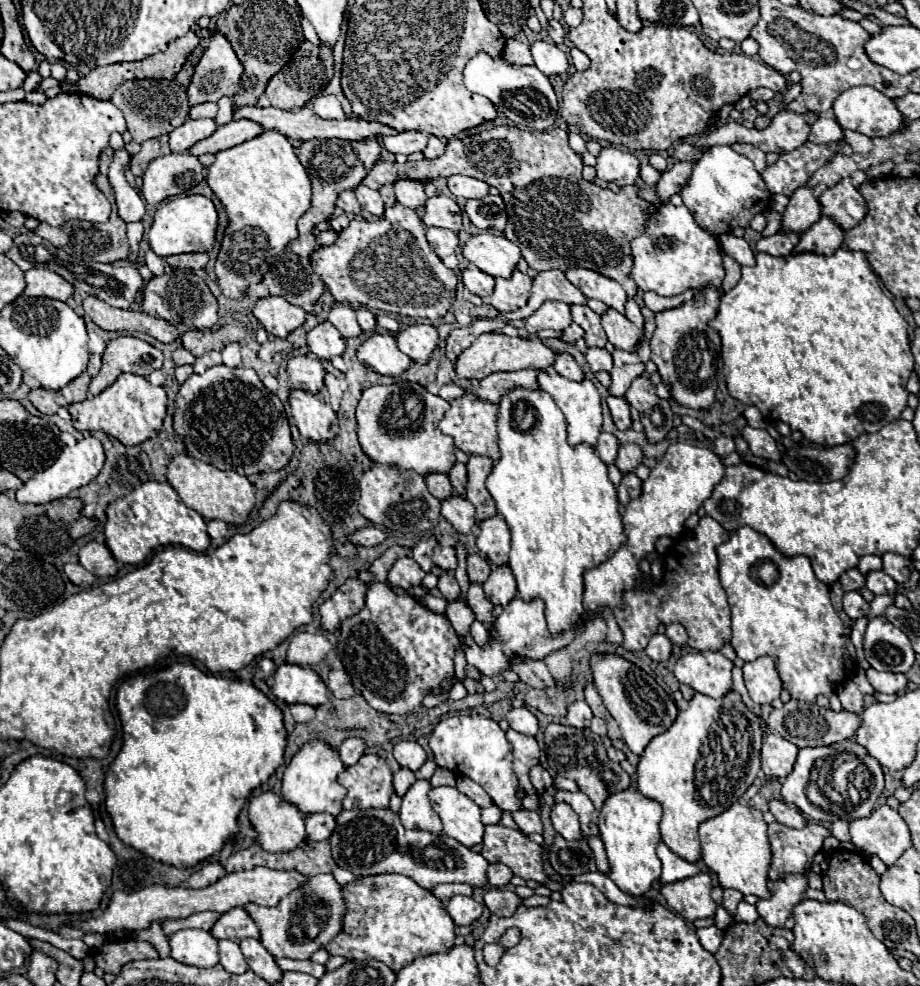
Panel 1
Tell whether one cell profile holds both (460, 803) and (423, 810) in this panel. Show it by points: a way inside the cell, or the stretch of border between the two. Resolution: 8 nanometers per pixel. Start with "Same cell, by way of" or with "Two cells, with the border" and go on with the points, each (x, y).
Two cells, with the border (433, 788), (430, 790), (429, 797), (432, 801), (432, 804), (434, 805), (434, 808), (441, 815), (443, 833)

